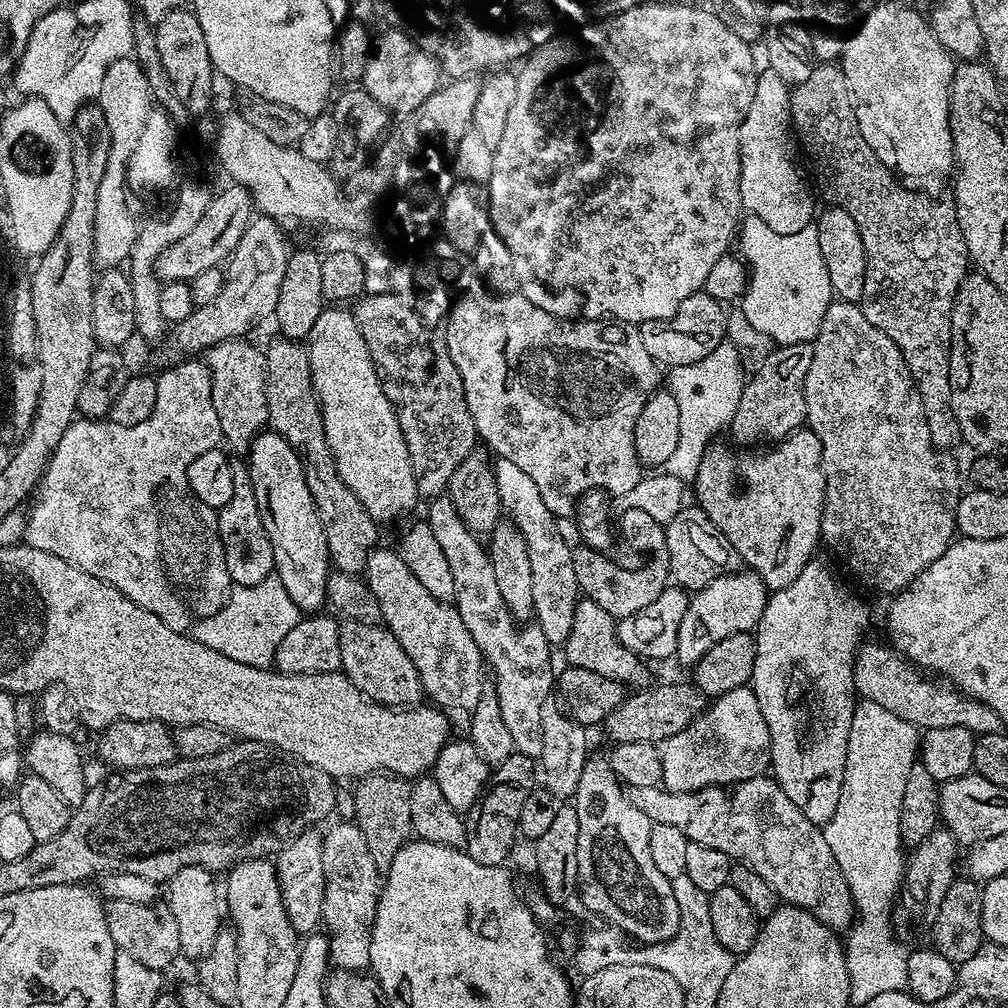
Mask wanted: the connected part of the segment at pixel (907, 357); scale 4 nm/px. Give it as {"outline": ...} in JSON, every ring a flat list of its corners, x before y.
{"outline":[[820,62,815,65,810,78,807,78,801,84,795,85,791,89,792,93,792,126,794,129,795,139,798,141,799,147,808,155,807,167,812,167,811,175,814,177,814,188,821,197,822,195,828,199,827,203,834,208,846,210,846,214,850,214,850,218,854,218,854,222,858,225,858,234,862,234,862,246,866,254,866,274,864,275,864,285,862,286,862,298,859,305,862,314,866,314,866,319,873,326,878,326,878,330,882,330,882,334,886,334,886,338,890,338,890,342,894,342,898,346,898,350,902,350,902,358,906,362,906,366,910,370,910,374,916,383,918,394,922,398,922,406,926,410,926,426,930,426,930,442,938,450,952,450,955,444,961,443,960,427,958,426,958,418,954,414,954,406,952,405,952,383,950,382,950,350,952,349,952,307,954,306,954,298,958,294,958,286,964,281,964,277,970,271,970,261,968,251,966,250,966,242,962,238,962,230,958,226,958,218,956,217,956,205,951,199,940,200,944,198,933,198,931,195,916,191,915,188,908,187,907,184,901,182,895,171,891,167,888,168,882,161,876,157,876,152,872,148,868,148,868,144,864,141,864,136,860,133,860,120,856,117,858,113,857,105,854,103,853,97,850,95,844,82,844,69,836,62]]}

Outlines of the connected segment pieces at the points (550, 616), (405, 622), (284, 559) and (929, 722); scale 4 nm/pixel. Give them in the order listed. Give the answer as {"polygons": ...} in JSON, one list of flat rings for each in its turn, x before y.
{"polygons":[[[497,459,494,467,501,505,505,509,512,508,511,523,521,532,529,551,534,576,534,624,541,628,552,646,563,646,568,642,574,626,574,610,582,596,574,574,573,547,558,534,557,517,548,509,546,502,542,502,542,494,538,494,538,486,534,486,530,474,525,474,509,460]],[[395,547,373,548,362,579,377,599,383,626,398,638,398,646,410,654,410,662,414,662,420,675,424,696,441,709,457,708,463,714,471,713,472,708,478,706,478,698,482,698,486,663,458,610,451,603,434,598,434,594,410,574,410,566,402,562]],[[265,430,252,440,252,446,246,453,246,463,254,486,254,498,258,498,258,514,262,514,262,526,266,530,266,534,270,538,270,546,274,550,274,574,282,582,286,594,290,594,290,602,294,602,294,606,298,606,301,613,319,613,323,609,320,607,328,604,330,561,326,534,322,530,320,515,314,506,314,498,310,494,310,486,306,486,302,462,298,458,298,454,294,454,290,442,286,442,284,436,271,430]],[[861,643,852,667,856,694,860,700,878,702,878,706,890,710,890,714,898,714,898,718,910,722,917,730,942,726,966,726,966,730,970,730,976,736,1001,731,999,714,990,710,986,702,967,696,943,679,925,674,887,643,884,643,885,645,868,643]]]}

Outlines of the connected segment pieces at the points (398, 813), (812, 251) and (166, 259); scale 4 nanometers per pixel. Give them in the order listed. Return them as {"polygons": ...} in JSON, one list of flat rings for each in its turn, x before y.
{"polygons":[[[373,774,363,777,357,784,360,785,352,792,356,811,354,823,362,830,362,838,366,838,366,846,370,846,376,865,386,870,394,862,398,850,414,836,410,822,411,783,403,776]],[[745,215,738,229,739,255,746,261,750,269,748,287,744,289,742,307,750,323,770,338,777,345,807,344,816,339,822,326,822,318,826,318,826,310,834,299,830,286,830,274,826,274,826,262,822,262,822,249,818,246,818,230,809,226,798,230,798,234,778,234,770,230,762,218]],[[229,183,225,192,211,197,208,209,202,214,198,226,194,226,188,234,182,234,169,244,156,258,155,270,161,281,187,280,191,282,202,274,202,270,221,267,231,257,238,246,246,226,252,221,254,205,252,196,241,184]]]}

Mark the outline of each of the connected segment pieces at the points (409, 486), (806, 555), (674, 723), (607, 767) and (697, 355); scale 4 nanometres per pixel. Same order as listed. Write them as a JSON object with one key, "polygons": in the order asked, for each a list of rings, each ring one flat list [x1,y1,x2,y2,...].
{"polygons":[[[328,306,322,314,318,314,318,322,314,322,314,330,310,330,306,341,312,389,322,410,322,422,326,430,326,446,330,446,330,454,334,458,334,466,338,466,338,474,350,490,366,506,366,510,377,522,396,520,404,516,418,501,414,470,410,466,410,450,406,446,406,438,398,426,396,411,386,398,376,373,374,362,370,358,370,350,362,338,362,330,352,317,351,311,344,306]],[[805,426,798,432,792,432,782,441,771,445,772,452,760,453,760,450,737,450,731,443,720,444,721,442,713,442,706,450,706,454,702,458,702,462,698,466,698,474,694,481,696,487,695,503,703,512,709,516,714,522,714,526,728,540,728,545,736,551,737,557,741,561,744,560,749,569,757,572,762,578,764,585,769,590,785,588,790,586,790,582,794,582,794,578,798,578,798,574,802,574,802,570,817,555,816,547,821,547,822,537,820,527,822,526,822,514,824,513,824,463,822,462,822,442,818,442,818,434,814,434,812,429]],[[695,683,688,684,660,684,657,688,653,686,644,686,633,694,625,695,624,700,615,708,612,713,604,719,603,731,608,731,608,736,616,744,625,744,626,742,646,742,647,744,659,745,665,740,669,740,674,734,686,730,690,722,706,707,706,697]],[[589,755,586,766,582,770,582,778,578,778,578,790,574,797,574,807,578,814,578,842,576,843,576,861,578,862,578,874,576,875,576,883,578,885,578,900,581,900,590,911,596,916,601,916,601,921,607,922,609,925,615,926,621,933,629,932,633,936,634,941,641,945,665,943,668,939,674,938,678,932,679,926,679,910,678,904,674,900,674,891,671,889,671,880,667,880,660,871,658,866,654,866,652,855,650,855,650,830,652,829,652,820,646,818,646,814,642,814,642,810,638,810,638,806,634,806,630,802,625,785,619,776,616,776,612,769,611,759,607,755,596,756]],[[701,290,686,298,686,302,674,310,669,320,651,320,639,325,639,329,646,354,650,354,650,358,654,358,657,364,669,369,690,366,690,362,702,362,702,358,706,358,714,346,725,340,726,308,721,301]]]}

